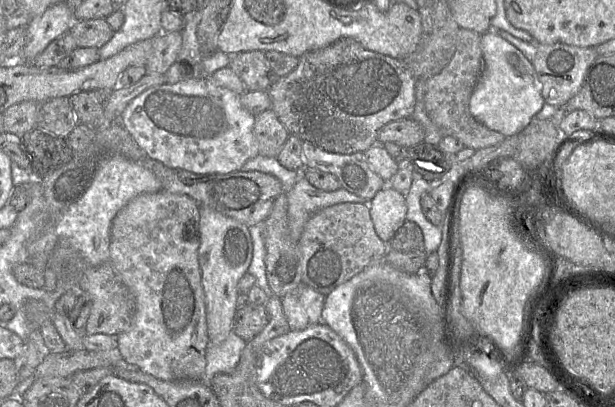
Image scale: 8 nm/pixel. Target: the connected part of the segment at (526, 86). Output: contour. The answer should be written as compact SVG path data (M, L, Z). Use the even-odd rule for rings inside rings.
M497 33L482 34L481 48L484 68L470 97L469 111L490 130L505 137L516 135L530 124L545 104L542 84L525 55Z

